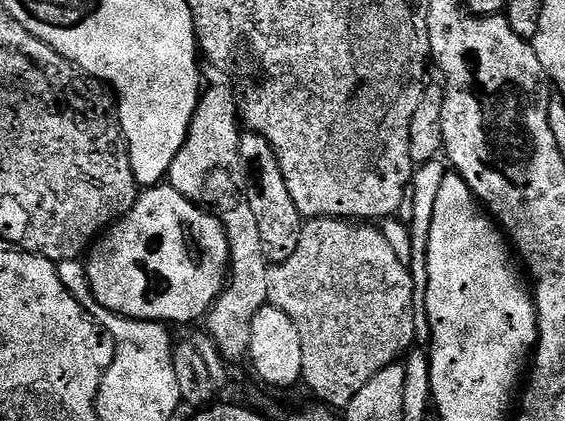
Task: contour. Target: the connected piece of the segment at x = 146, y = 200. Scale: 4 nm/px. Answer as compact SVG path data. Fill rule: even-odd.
M157 185L141 190L137 194L134 206L95 240L94 246L87 252L86 266L91 298L93 300L97 299L105 307L105 312L123 315L125 319L138 319L145 323L162 323L165 325L192 323L195 319L203 320L211 311L212 306L215 305L218 296L224 291L224 285L230 270L228 234L224 231L224 224L211 211L201 207L198 203L192 203L186 197L182 197L182 193L178 193L178 189L174 189L171 185Z

